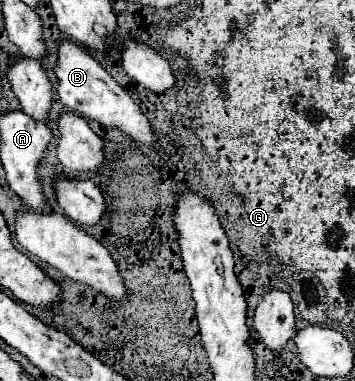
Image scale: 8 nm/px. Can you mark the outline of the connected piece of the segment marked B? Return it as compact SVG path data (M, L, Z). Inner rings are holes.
M57 40L57 64L53 72L57 76L59 100L73 112L97 120L105 126L117 126L139 144L155 146L157 138L151 130L149 120L143 116L143 112L131 100L131 96L105 72L105 68L89 52L85 52L71 40Z

